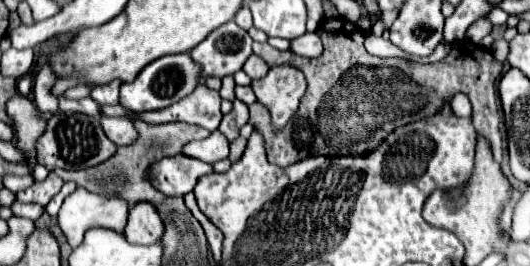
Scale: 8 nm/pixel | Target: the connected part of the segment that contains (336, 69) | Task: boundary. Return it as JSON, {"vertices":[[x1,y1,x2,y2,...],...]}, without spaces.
{"vertices":[[327,17,319,25,317,31,325,31,325,51,317,59,305,59,305,57,293,55,291,51,279,51,279,49,273,49,269,43,253,43,253,53,259,55,261,59,265,59,269,67,293,65,303,71,303,75,309,83,299,111,293,115,293,119,289,119,289,123,281,131,273,130,270,114,265,106,258,101,248,106,249,121,265,137,269,163,279,165,279,167,287,167,287,165,301,161,305,157,311,157,311,155,337,155,339,151,341,151,341,155,363,155,363,153,375,149,395,127,413,123,413,121,423,119,427,115,435,115,443,107,443,101,449,101,459,91,471,99,473,125,477,131,481,131,489,139,491,149,493,149,493,157,497,163,501,163,503,135,499,133,501,117,497,111,495,87,497,87,503,67,501,67,501,63,497,63,493,59,491,51,471,45,467,41,461,41,461,45,457,45,457,43,453,45,453,51,443,61,425,65,425,63,413,63,411,59,397,59,397,57,395,59,381,59,381,57,369,55,363,47,363,31,355,23,349,23,339,17,337,19]]}

